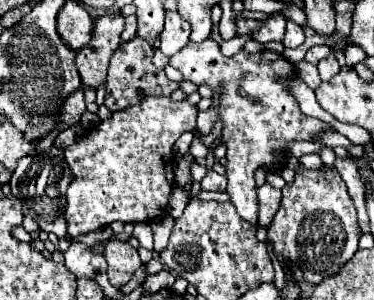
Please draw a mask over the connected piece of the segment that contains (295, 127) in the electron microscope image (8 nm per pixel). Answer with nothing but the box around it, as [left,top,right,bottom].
[170,39,330,225]

